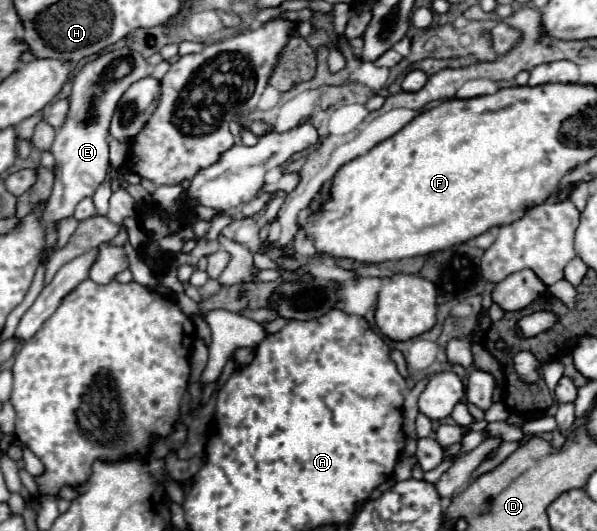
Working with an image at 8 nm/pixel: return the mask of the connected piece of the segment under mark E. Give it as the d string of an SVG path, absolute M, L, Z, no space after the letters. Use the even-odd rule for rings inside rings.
M124 47L118 51L108 51L98 59L86 63L82 71L72 81L70 95L70 113L62 129L58 129L54 143L50 147L56 159L56 181L52 195L48 199L48 207L44 213L44 221L48 225L46 239L48 247L56 245L56 227L54 223L74 215L74 207L106 181L108 171L108 121L122 97L122 93L136 81L148 77L148 61L140 53Z

